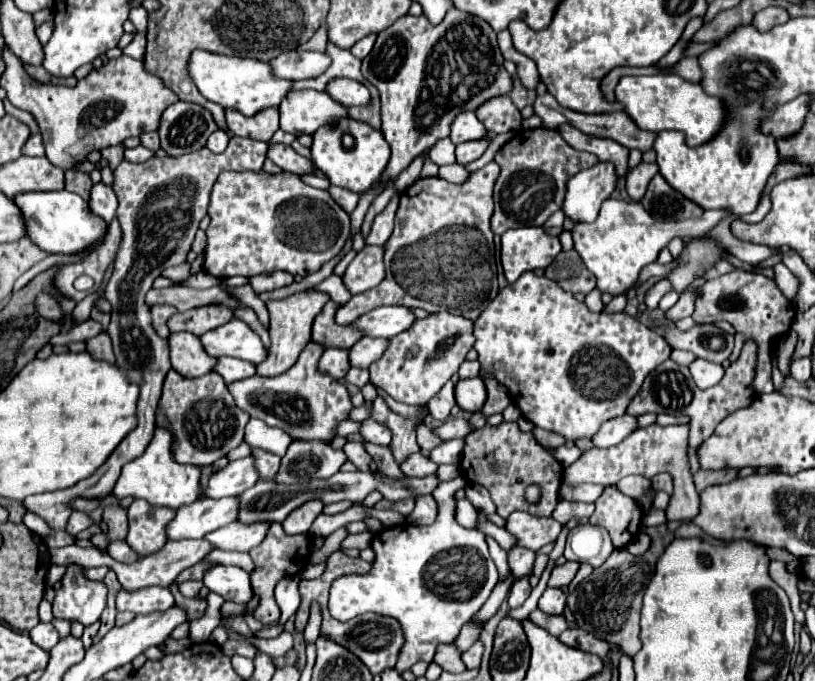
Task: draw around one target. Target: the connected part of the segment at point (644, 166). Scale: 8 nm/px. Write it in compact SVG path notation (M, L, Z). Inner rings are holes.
M639 162L629 174L627 174L627 192L633 200L641 200L641 196L645 194L649 180L657 174L657 164L647 164L647 162Z

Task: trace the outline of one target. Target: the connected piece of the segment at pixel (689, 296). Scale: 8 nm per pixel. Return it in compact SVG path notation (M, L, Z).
M695 290L681 294L679 302L665 312L665 320L667 320L669 324L675 324L677 320L681 320L681 318L685 318L685 316L691 316L691 312L693 312L693 300L695 300L693 294L695 294Z

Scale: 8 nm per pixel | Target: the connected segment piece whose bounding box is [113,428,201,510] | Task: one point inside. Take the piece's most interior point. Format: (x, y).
(153, 476)

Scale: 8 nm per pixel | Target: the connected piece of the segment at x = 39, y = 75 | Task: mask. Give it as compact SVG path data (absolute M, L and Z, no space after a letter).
M23 64L23 68L27 70L27 74L29 74L31 78L35 78L37 82L43 82L43 84L75 84L75 82L77 82L75 76L69 76L69 78L53 78L43 66Z

